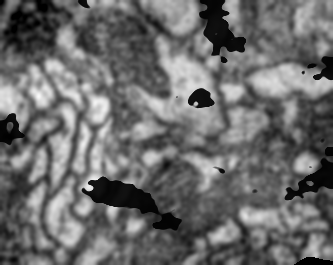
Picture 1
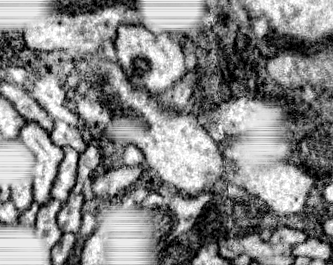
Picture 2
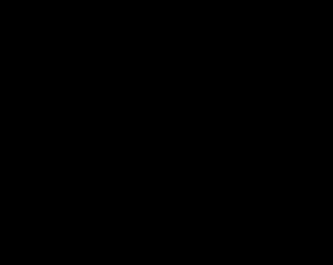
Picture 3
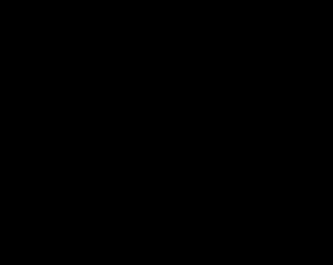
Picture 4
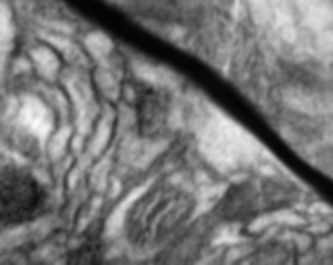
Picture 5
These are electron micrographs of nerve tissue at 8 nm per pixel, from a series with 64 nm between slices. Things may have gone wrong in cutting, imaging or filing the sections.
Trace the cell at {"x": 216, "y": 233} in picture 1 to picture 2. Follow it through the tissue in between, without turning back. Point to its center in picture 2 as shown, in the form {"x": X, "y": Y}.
{"x": 208, "y": 259}

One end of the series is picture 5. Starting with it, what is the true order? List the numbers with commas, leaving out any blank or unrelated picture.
5, 2, 1

